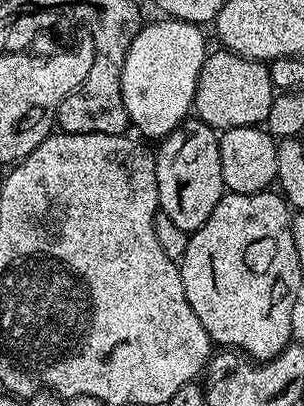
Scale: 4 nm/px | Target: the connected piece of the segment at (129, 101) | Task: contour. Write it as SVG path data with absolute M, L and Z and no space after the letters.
M158 17L155 23L147 22L138 30L124 57L122 100L130 118L129 126L135 127L139 136L161 141L191 114L200 69L208 54L202 31L197 23L169 17Z

